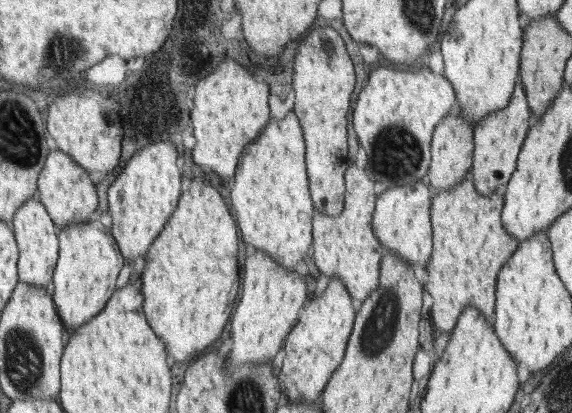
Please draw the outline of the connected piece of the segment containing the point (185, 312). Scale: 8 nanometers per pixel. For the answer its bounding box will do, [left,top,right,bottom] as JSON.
[141,180,240,366]

